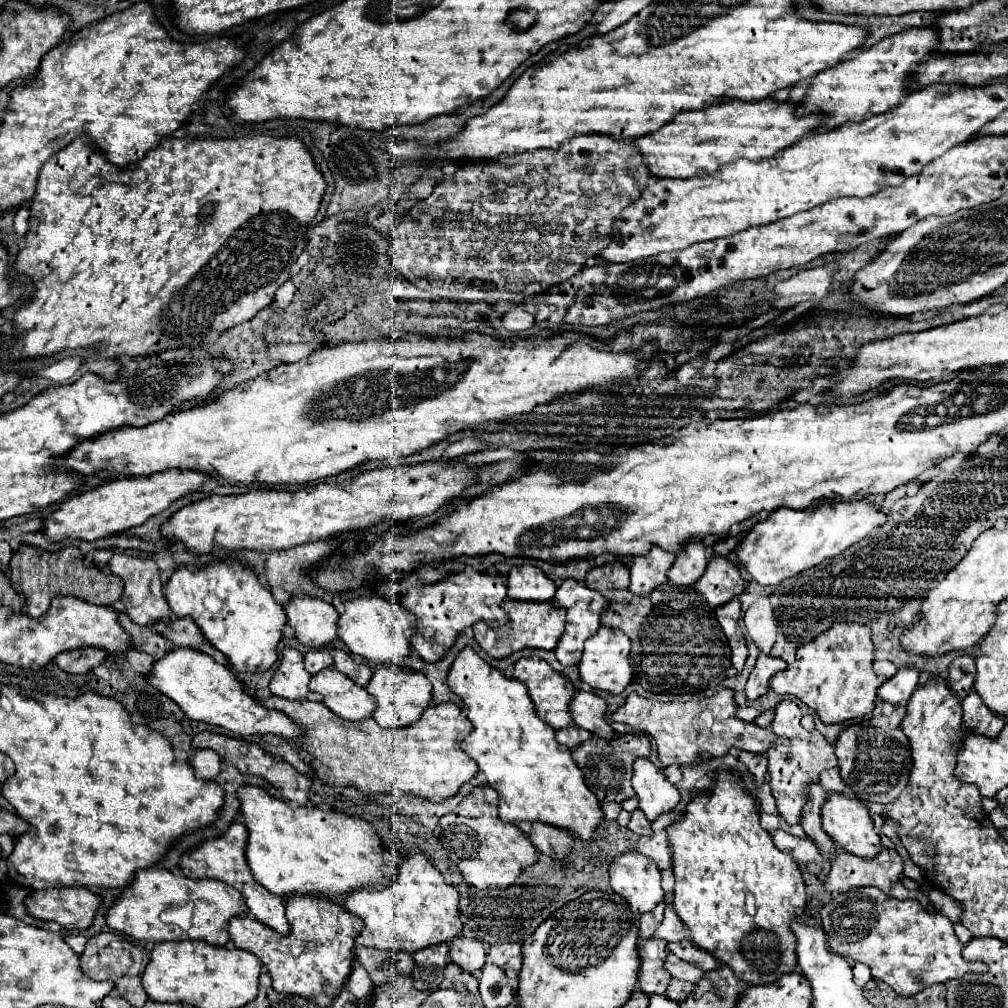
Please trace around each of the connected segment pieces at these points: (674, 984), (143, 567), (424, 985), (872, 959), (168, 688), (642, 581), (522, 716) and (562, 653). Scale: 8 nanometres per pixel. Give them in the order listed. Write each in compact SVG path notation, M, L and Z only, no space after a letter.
M672 979L668 989L666 989L666 997L670 999L676 999L676 1001L684 1001L686 995L690 995L694 991L694 983L686 983L686 981L678 981L678 979Z
M116 553L110 563L108 563L110 571L114 575L118 575L124 583L124 593L122 593L122 603L124 603L124 611L130 615L130 619L138 625L150 625L158 619L172 619L172 611L164 599L164 585L160 581L160 573L158 573L158 565L154 561L142 559L142 557L134 557L128 553Z
M438 943L424 947L416 953L412 953L412 959L416 963L414 967L414 987L422 991L436 989L442 981L442 973L446 967L446 957L448 957L448 943Z
M864 887L864 889L852 889L846 893L838 893L834 899L830 899L820 909L822 927L828 937L830 951L852 959L866 963L872 969L874 979L882 979L888 983L898 995L916 995L918 991L926 989L934 983L944 983L948 979L962 977L968 971L986 971L986 963L982 961L966 961L962 957L962 943L958 941L952 923L942 913L930 913L926 911L920 901L906 899L900 901L892 895L886 895L878 887Z
M176 647L168 651L164 657L152 663L152 669L146 675L146 679L152 687L156 687L174 703L178 703L178 707L186 713L188 719L220 725L240 735L272 733L284 739L294 739L302 735L302 729L294 725L294 721L290 721L284 713L276 709L262 707L258 701L244 693L242 683L224 665L216 663L210 655L200 653L196 649Z
M652 545L646 555L634 557L632 561L632 575L630 575L630 591L636 595L648 595L658 585L666 583L668 569L674 565L674 553Z
M466 645L454 659L448 671L448 685L464 701L468 709L468 719L474 725L472 733L462 741L462 751L474 757L480 771L488 777L488 785L498 793L500 819L508 823L538 819L556 827L570 829L580 839L590 839L598 823L604 819L600 803L596 795L586 787L578 765L570 755L570 749L562 747L554 737L554 729L538 719L528 689L520 681L510 679L502 671L490 667L482 657L478 657L478 653L470 645Z
M564 579L564 583L556 589L554 603L558 607L564 607L566 609L566 631L562 633L562 637L560 637L560 641L558 641L556 649L554 649L556 651L556 657L566 667L568 665L576 665L580 661L584 642L590 635L594 635L596 629L600 627L600 611L604 611L610 601L600 591L594 591L594 589L586 587L582 581Z

